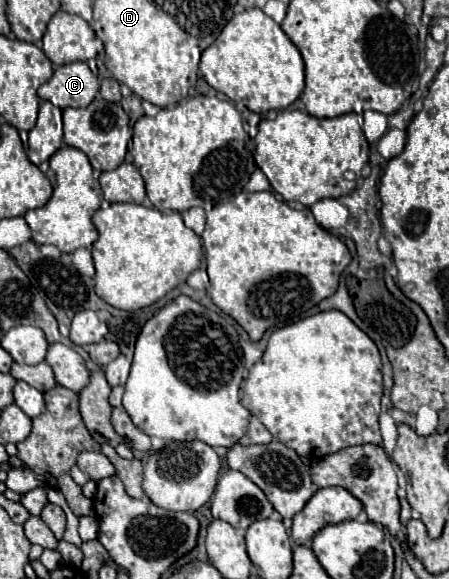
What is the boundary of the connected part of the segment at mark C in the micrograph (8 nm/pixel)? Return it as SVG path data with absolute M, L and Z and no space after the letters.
M70 62L54 70L52 78L38 88L38 96L58 108L84 108L94 100L98 90L100 80L88 68L88 64Z

